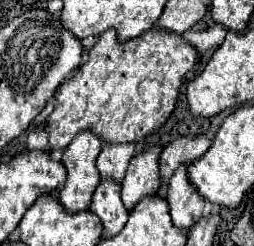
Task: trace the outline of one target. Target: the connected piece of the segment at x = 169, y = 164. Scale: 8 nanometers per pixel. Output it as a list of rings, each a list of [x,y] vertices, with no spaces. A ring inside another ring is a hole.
[[[188,134],[176,138],[172,144],[168,144],[160,156],[160,172],[162,172],[162,186],[158,190],[160,196],[166,196],[168,178],[174,174],[174,170],[180,164],[190,164],[196,158],[200,158],[208,148],[212,146],[212,140],[204,134]]]

